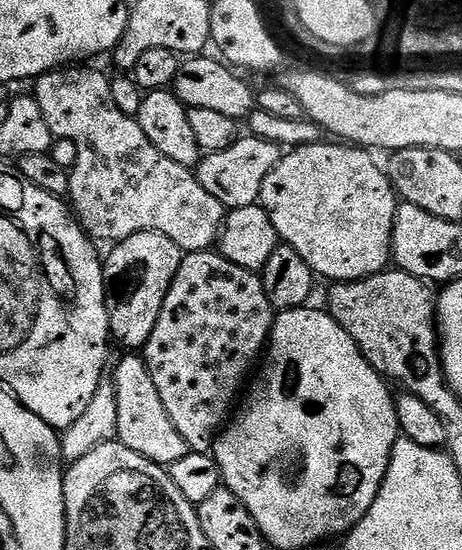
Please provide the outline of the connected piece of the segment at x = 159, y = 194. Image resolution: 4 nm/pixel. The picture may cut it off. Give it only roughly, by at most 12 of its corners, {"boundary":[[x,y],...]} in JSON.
{"boundary":[[109,75],[35,78],[96,243],[145,229],[211,250],[224,204],[115,106]]}

